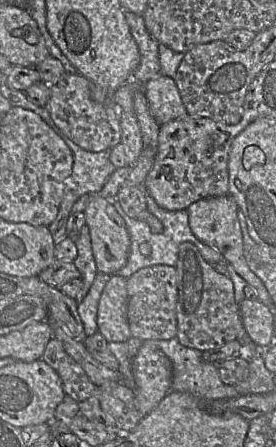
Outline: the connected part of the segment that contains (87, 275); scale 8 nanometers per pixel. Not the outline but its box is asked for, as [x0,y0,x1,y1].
[74,224,98,302]

